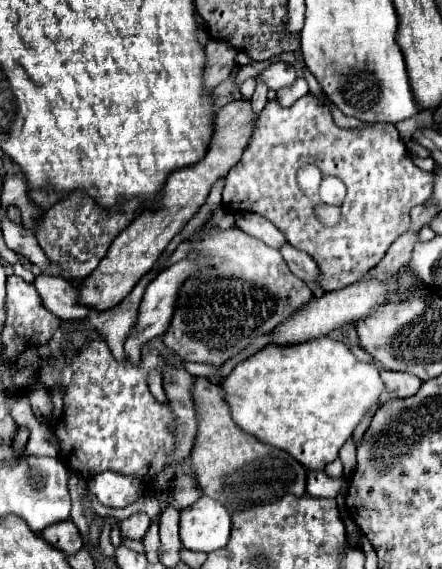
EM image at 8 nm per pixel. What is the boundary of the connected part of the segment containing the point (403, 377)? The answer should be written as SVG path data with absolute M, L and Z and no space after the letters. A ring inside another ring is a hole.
M380 372L380 378L384 382L384 392L378 398L378 406L382 406L384 402L392 400L392 398L408 398L412 394L418 392L422 380L414 374L408 372Z

